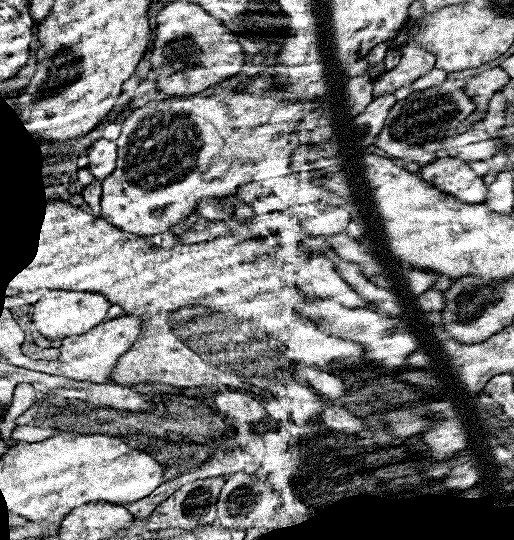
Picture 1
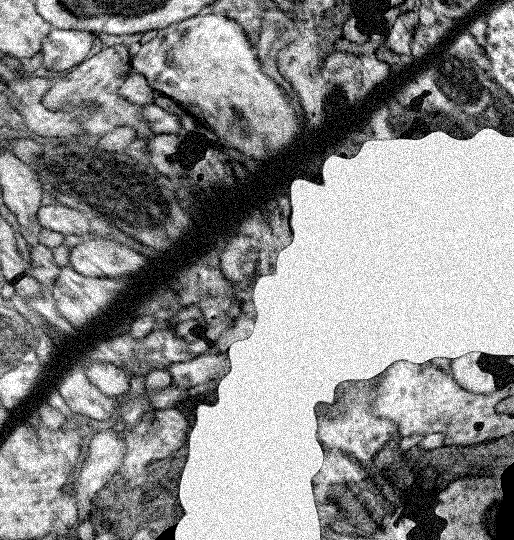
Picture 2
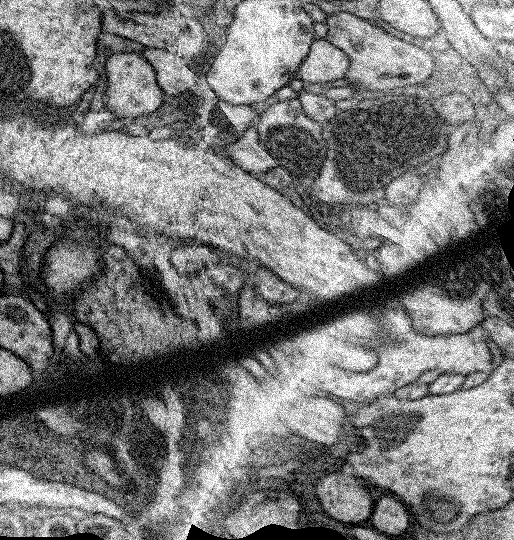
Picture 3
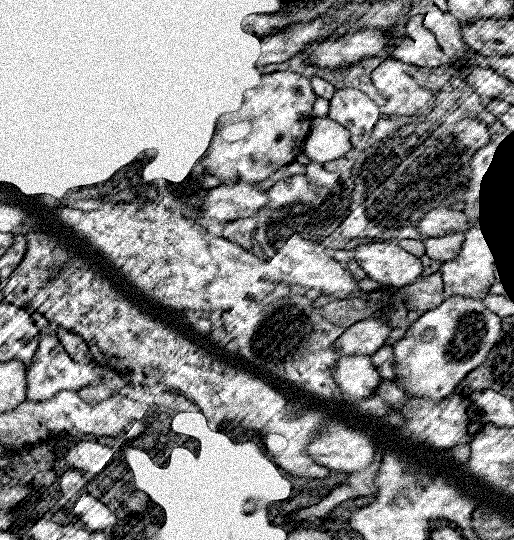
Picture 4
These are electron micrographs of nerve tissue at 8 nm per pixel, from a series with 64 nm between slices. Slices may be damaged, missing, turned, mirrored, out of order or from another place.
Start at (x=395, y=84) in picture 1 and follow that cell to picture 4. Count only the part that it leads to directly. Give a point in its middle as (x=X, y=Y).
(x=397, y=94)

